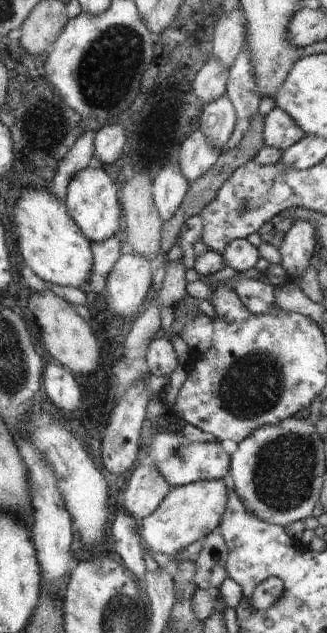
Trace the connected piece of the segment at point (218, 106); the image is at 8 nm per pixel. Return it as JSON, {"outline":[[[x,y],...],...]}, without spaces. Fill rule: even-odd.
{"outline":[[[228,95],[203,105],[199,127],[210,145],[224,150],[238,121],[236,107]]]}

